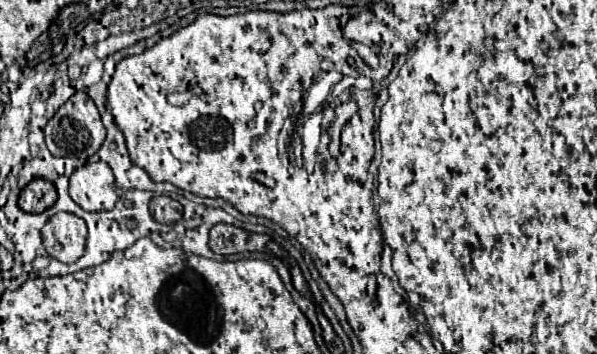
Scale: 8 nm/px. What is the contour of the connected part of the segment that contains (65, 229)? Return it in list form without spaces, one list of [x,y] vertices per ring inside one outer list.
[[[58,212],[42,228],[42,242],[52,258],[72,264],[84,254],[86,222],[70,212]]]

